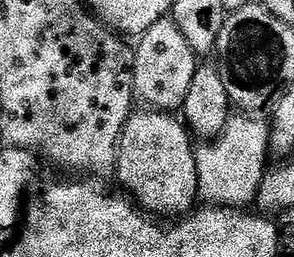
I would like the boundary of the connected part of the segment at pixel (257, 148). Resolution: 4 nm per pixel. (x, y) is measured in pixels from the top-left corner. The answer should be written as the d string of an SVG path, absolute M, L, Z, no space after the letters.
M232 115L218 136L201 145L195 150L199 200L208 207L247 210L259 195L259 185L270 165L269 126L252 117Z

